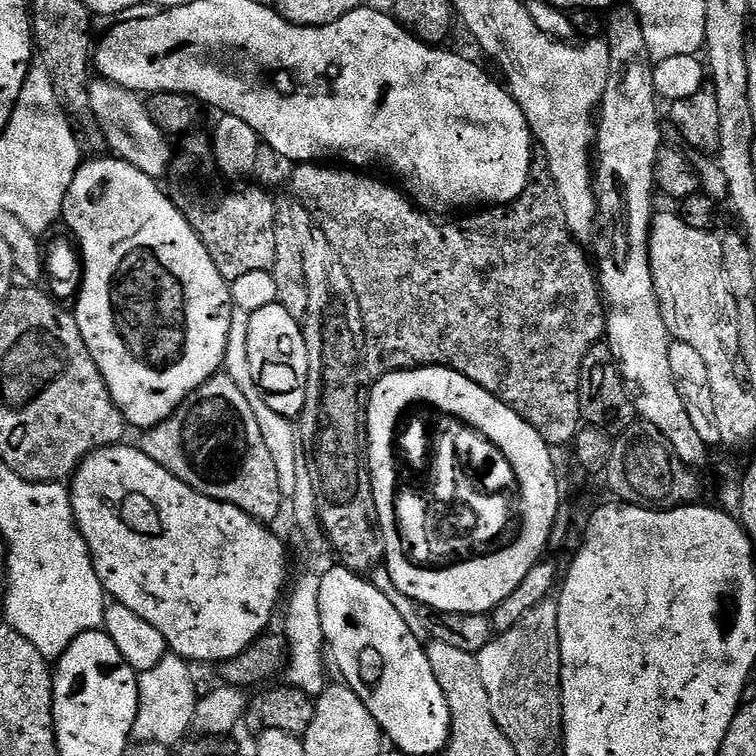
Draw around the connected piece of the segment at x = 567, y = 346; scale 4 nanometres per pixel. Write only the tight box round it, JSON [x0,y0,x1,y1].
[290,150,606,446]

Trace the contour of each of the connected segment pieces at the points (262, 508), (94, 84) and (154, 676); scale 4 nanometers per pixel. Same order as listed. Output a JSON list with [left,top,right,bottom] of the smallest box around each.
[[138,374,286,526],[88,78,174,178],[132,654,198,746]]

